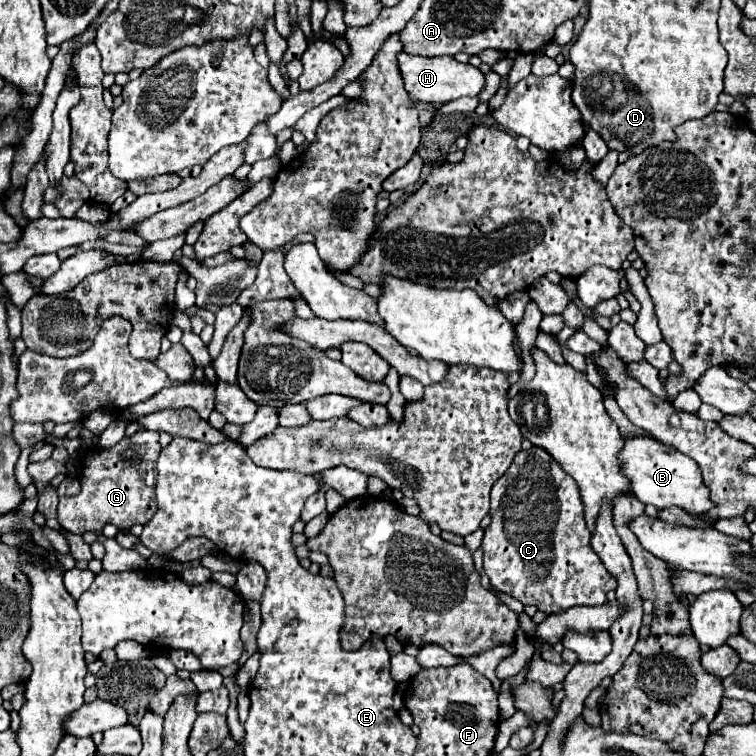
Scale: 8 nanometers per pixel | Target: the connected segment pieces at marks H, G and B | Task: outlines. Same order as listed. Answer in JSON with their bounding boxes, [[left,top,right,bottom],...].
[[398,54,484,104],[58,428,160,534],[618,436,714,522]]

